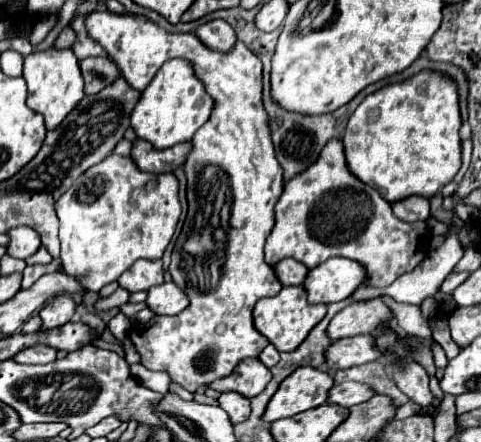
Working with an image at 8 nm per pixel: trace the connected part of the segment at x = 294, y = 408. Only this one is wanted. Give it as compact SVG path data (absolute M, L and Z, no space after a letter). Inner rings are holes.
M303 366L287 376L265 410L265 420L275 422L279 418L289 418L309 408L317 408L327 402L329 390L333 388L333 376L325 370Z

